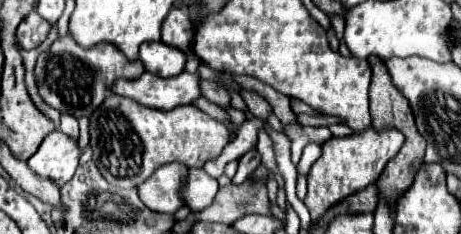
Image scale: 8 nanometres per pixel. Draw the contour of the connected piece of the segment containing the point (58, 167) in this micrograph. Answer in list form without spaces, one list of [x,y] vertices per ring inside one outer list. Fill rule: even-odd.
[[[54,130],[42,140],[36,154],[28,160],[28,166],[38,176],[64,186],[74,176],[80,154],[82,150],[74,140],[70,140],[60,130]]]

